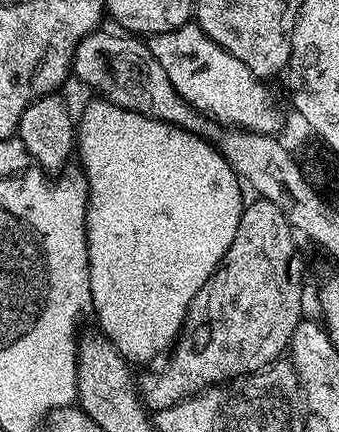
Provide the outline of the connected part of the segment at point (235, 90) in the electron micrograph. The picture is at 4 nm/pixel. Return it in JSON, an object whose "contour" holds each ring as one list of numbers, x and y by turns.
{"contour":[[196,22,184,23,179,29,159,33,152,40,153,56,163,65,171,85,198,111,212,117,218,124,236,125,247,131,258,131,260,135,276,136,281,127,281,111,268,91,266,84,239,61,231,57]]}

